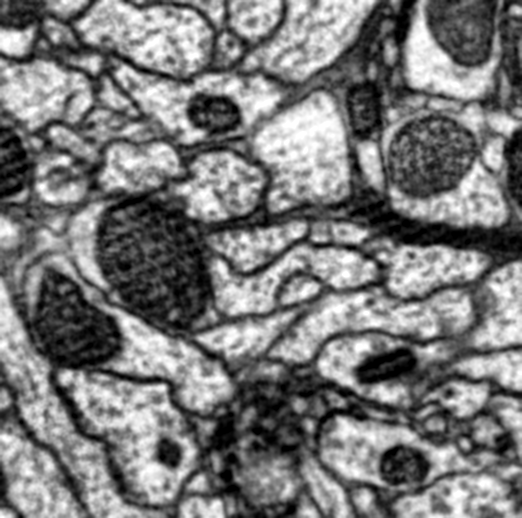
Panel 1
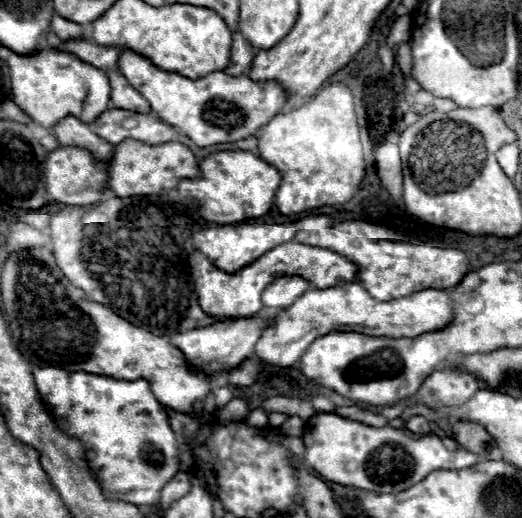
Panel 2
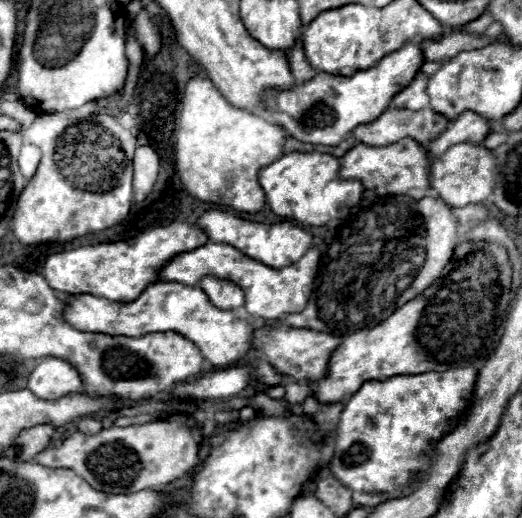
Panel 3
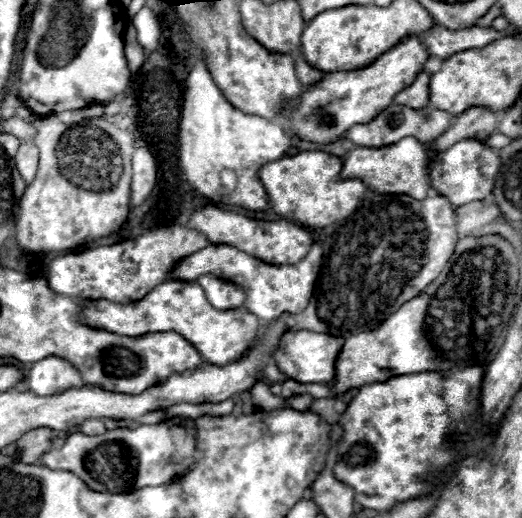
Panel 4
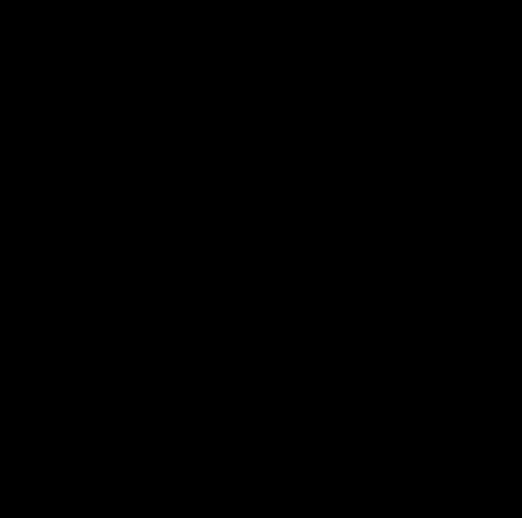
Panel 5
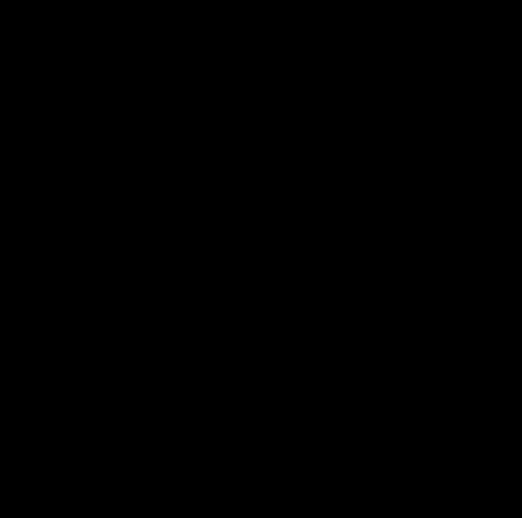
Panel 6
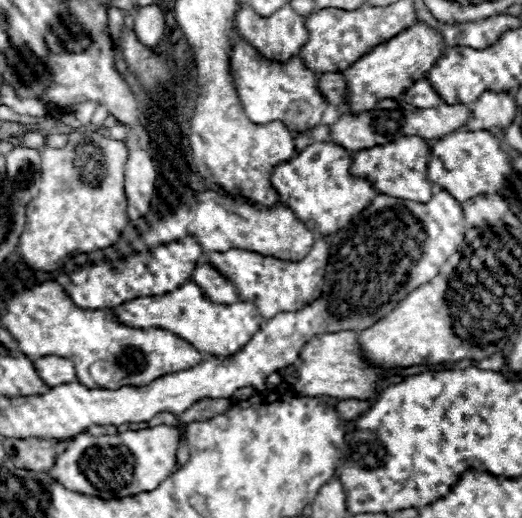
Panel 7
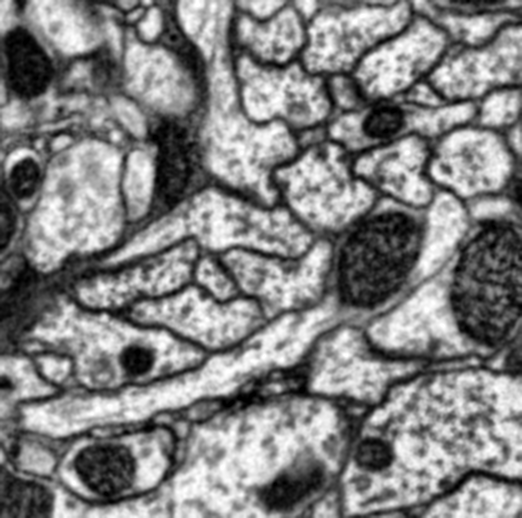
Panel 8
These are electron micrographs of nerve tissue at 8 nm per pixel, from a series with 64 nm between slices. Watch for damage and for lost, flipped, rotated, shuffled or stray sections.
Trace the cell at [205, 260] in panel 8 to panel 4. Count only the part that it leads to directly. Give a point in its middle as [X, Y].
[223, 295]

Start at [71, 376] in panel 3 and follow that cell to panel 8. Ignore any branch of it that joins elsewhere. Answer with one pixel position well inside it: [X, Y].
[56, 369]

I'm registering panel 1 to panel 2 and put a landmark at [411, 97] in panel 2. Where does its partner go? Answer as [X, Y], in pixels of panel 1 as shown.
[396, 97]

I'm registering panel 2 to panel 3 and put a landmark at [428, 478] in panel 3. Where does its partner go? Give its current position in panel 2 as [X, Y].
[78, 478]

